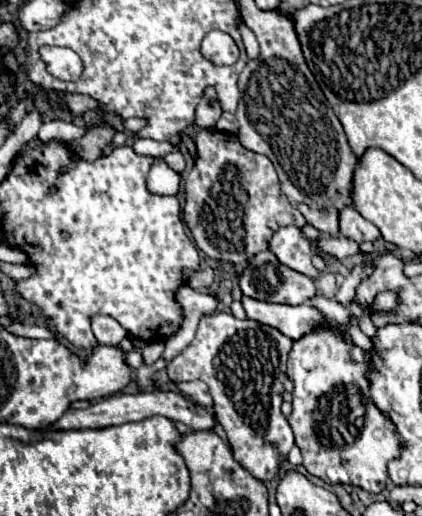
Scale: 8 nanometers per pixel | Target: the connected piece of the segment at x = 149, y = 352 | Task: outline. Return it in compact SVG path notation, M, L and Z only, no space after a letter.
M158 342L158 344L146 344L146 346L142 348L144 362L146 362L146 364L156 362L156 360L162 356L162 350L164 350L164 344L162 344L162 342Z

